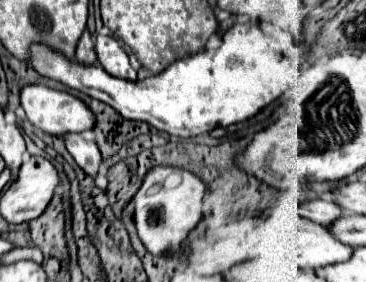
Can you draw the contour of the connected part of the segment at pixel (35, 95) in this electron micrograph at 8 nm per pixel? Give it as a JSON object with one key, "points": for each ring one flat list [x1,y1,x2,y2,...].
{"points":[[26,86,22,88,22,94,20,94,20,102,22,102,22,108,26,112,26,118,42,132,46,134,52,134,52,136,64,136,64,134,80,134,80,132,86,132,86,130,92,130,94,128,94,112,90,112,90,108,86,108,86,104,68,94,68,92,60,92,60,90,52,90,52,88,46,88,46,86]]}

